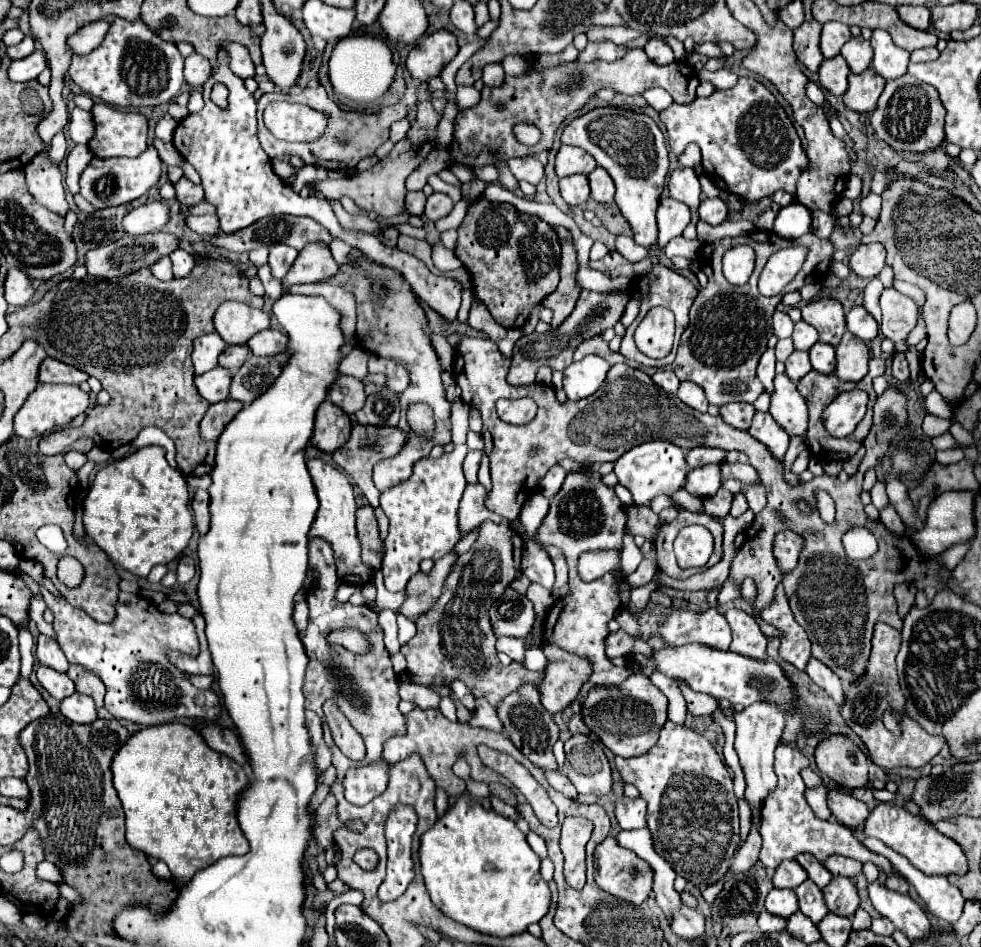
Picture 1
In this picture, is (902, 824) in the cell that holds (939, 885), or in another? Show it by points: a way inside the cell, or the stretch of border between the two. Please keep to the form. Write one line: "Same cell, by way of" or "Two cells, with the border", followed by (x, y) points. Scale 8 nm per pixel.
Two cells, with the border (867, 837), (878, 838), (889, 848), (904, 856), (915, 868), (918, 868), (925, 874), (948, 877)

